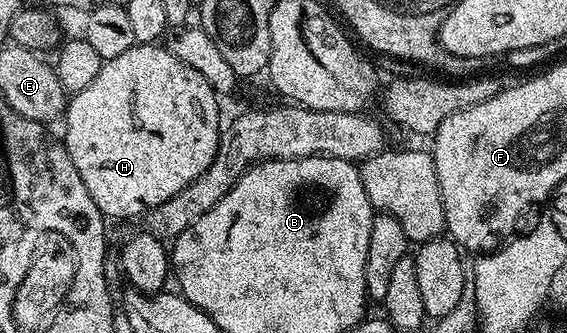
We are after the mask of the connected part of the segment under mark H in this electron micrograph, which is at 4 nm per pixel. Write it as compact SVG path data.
M135 43L126 53L105 59L98 69L98 77L69 98L63 116L62 142L68 151L78 177L82 177L94 205L109 220L132 219L145 211L162 205L178 189L186 189L214 159L218 149L222 122L220 107L214 89L186 61L178 61L174 53L160 43Z

